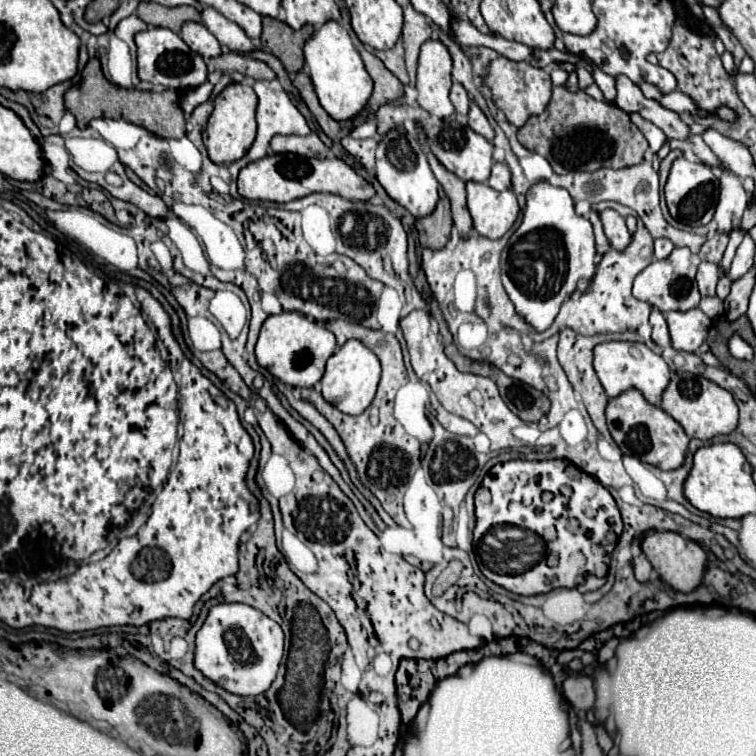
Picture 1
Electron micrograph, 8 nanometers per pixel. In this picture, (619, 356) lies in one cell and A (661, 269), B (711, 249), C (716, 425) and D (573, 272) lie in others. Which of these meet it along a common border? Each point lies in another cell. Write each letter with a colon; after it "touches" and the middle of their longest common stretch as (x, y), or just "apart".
A: apart
B: apart
C: touches (664, 388)
D: apart

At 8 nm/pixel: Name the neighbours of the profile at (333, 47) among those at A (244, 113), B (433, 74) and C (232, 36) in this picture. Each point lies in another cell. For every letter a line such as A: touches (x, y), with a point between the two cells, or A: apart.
A: apart
B: apart
C: apart

